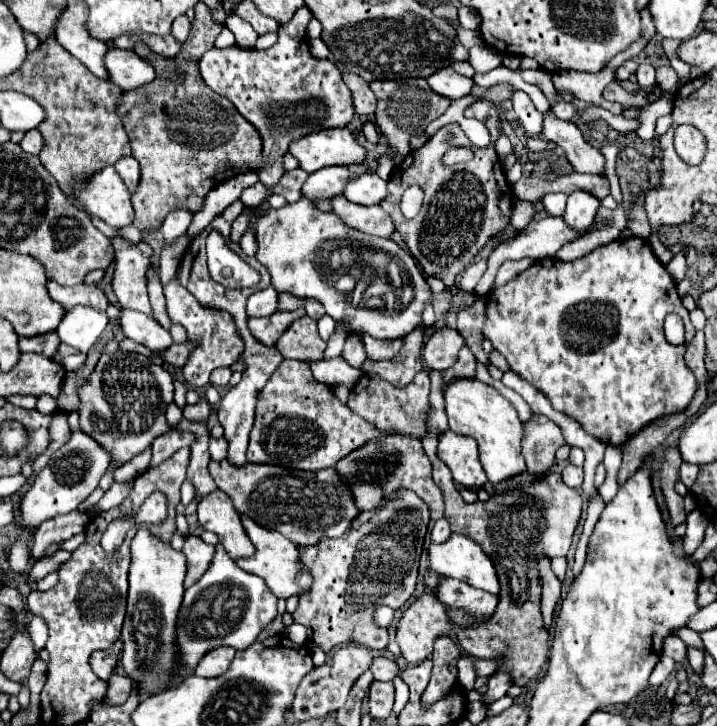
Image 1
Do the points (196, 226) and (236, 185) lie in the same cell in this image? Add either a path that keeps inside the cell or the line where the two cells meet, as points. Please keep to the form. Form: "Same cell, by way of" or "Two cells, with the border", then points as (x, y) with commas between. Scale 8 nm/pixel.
Same cell, by way of (211, 204), (235, 192)

